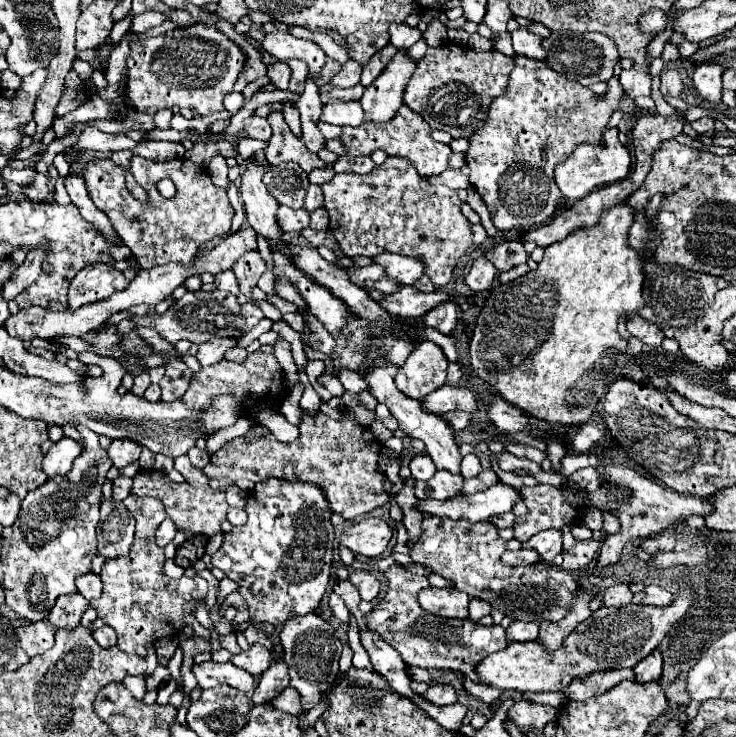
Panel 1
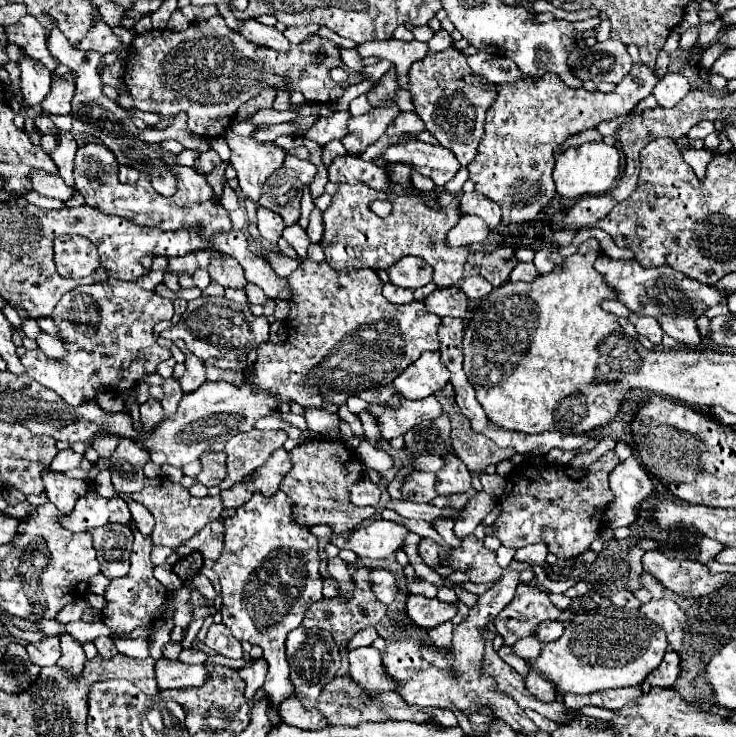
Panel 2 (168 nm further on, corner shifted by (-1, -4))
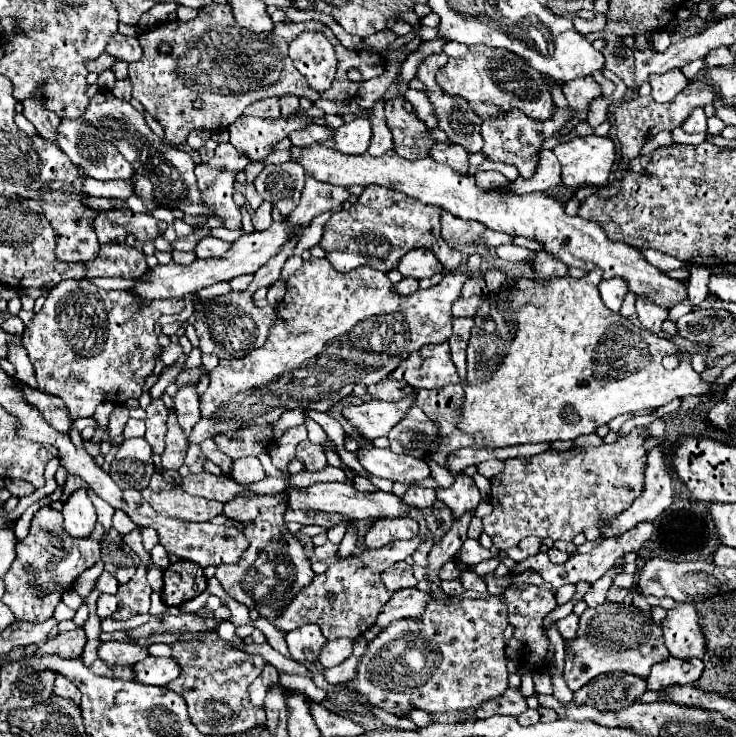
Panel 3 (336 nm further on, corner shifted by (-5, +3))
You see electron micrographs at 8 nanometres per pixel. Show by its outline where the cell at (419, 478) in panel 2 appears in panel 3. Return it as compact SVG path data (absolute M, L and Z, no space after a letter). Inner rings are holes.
M360 446L354 456L362 464L362 468L378 478L388 478L392 482L418 482L430 476L430 466L414 456L400 456L390 452L388 448L366 448Z

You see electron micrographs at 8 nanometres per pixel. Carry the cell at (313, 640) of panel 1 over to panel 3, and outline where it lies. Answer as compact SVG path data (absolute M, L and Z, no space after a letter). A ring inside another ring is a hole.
M310 624L310 626L302 626L302 628L288 632L286 642L288 642L290 654L292 654L294 660L314 662L320 654L322 644L326 642L326 638L322 636L322 632L316 624Z

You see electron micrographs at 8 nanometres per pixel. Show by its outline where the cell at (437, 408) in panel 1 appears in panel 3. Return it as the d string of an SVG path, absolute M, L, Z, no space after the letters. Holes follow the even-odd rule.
M412 392L410 396L402 398L400 402L384 402L384 400L370 400L364 402L362 406L352 406L352 404L344 404L342 408L342 416L352 424L352 428L356 430L356 434L362 440L374 440L378 436L386 436L390 432L390 428L394 424L398 424L398 420L402 420L402 414L406 414L406 408L414 406L414 396L416 392Z

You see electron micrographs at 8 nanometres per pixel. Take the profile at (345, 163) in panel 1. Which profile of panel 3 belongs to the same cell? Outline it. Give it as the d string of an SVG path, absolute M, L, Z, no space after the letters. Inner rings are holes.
M308 144L302 148L292 146L290 154L292 154L290 156L292 162L300 164L308 176L320 182L336 184L336 186L354 186L354 184L386 186L406 196L414 196L424 204L436 204L462 220L476 220L490 230L536 240L544 246L546 254L550 254L556 260L562 260L568 266L576 266L586 272L602 270L604 280L610 280L614 276L626 278L628 288L636 296L648 296L662 308L670 308L688 296L686 286L680 280L672 280L662 270L654 268L642 256L642 252L638 252L628 244L608 240L600 224L594 224L580 216L568 216L564 212L564 206L556 198L546 196L544 192L516 196L512 194L510 188L484 190L476 184L474 176L456 174L448 164L440 164L430 158L406 160L398 156L394 150L388 150L386 154L376 158L370 154L342 156L340 152L334 152L334 148L326 148L324 144Z

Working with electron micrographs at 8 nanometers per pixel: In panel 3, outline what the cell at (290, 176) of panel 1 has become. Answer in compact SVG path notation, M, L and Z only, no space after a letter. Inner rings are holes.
M294 162L264 166L264 170L256 176L254 186L266 202L274 204L282 216L288 216L300 202L304 172Z

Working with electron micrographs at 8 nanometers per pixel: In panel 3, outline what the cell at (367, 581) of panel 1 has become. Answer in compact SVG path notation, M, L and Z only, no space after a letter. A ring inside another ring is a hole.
M412 568L408 570L388 570L382 574L382 582L384 586L390 590L390 592L396 592L396 590L402 590L402 588L414 588L418 582L416 578L412 576Z

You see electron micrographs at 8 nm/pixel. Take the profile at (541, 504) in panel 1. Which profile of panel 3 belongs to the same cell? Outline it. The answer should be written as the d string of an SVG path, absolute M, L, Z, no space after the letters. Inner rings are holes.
M636 426L628 436L612 444L602 444L600 448L580 448L578 452L566 452L566 456L558 456L558 452L544 452L534 458L510 458L504 462L504 470L490 478L492 482L492 514L486 516L484 530L492 538L498 550L508 550L518 544L526 536L552 538L572 542L576 534L580 534L586 526L600 526L606 520L612 520L622 510L630 508L630 504L644 490L644 468L646 468L646 450L644 442L650 438L648 428Z

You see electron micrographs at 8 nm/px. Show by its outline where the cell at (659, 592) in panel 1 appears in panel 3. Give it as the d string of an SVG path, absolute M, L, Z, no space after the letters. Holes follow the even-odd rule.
M676 604L674 610L668 610L662 632L674 658L690 660L706 654L706 636L700 628L700 616L692 604Z

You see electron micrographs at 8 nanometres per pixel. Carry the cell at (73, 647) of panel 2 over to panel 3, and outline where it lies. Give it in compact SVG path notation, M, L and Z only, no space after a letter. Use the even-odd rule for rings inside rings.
M56 676L56 686L54 686L54 694L72 700L76 706L80 706L80 692L78 688L74 688L74 684L70 684L70 680Z

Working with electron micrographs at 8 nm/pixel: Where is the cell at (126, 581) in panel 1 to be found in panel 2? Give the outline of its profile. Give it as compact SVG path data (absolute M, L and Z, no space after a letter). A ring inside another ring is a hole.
M132 519L132 529L134 529L134 547L132 547L132 555L130 555L130 573L126 577L118 577L112 579L108 589L106 589L106 607L102 609L102 621L110 627L112 635L118 639L126 639L136 627L144 627L144 625L152 625L156 621L154 613L160 611L160 607L166 603L168 599L168 589L158 583L152 577L154 571L154 563L150 561L150 551L152 551L152 535L142 535L136 527L136 521Z

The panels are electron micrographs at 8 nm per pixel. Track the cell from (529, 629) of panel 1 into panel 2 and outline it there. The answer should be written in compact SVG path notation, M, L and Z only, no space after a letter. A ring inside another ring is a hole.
M542 621L536 631L534 631L534 637L540 641L540 643L548 643L548 641L554 641L562 635L564 631L564 625L558 623L558 621Z

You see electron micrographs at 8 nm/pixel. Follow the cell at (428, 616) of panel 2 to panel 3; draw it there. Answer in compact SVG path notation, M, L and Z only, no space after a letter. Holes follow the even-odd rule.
M406 588L406 590L394 592L392 598L388 600L388 604L378 614L376 626L378 628L386 628L392 620L420 616L424 612L424 606L426 606L428 598L430 596L424 594L424 592L420 592L418 588Z

